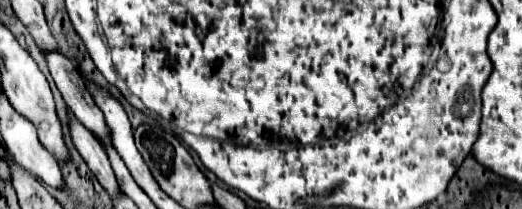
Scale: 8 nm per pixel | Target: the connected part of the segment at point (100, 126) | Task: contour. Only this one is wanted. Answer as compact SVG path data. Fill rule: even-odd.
M49 52L49 56L45 56L45 58L47 58L49 72L51 72L63 100L67 102L69 110L75 114L75 118L81 124L85 124L95 136L99 136L105 144L111 144L109 128L103 120L103 112L97 108L91 94L87 92L83 78L77 72L77 66L59 52Z

